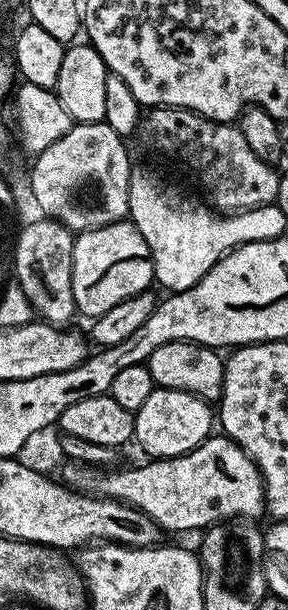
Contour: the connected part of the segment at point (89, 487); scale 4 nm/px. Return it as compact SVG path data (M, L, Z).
M213 434L208 439L201 442L200 445L193 452L187 452L184 456L165 456L163 458L152 458L147 461L149 464L140 464L137 468L128 468L125 472L110 472L114 470L104 470L101 476L96 476L97 469L92 466L81 466L76 462L65 463L64 477L62 477L63 483L67 487L85 494L95 494L97 496L103 496L110 500L121 500L123 504L128 504L132 508L142 510L147 514L157 526L165 533L168 532L192 532L195 528L199 530L207 530L212 527L213 524L220 523L221 520L235 520L237 518L260 518L263 517L266 512L266 505L264 502L264 479L260 476L260 469L256 467L256 463L250 459L244 452L243 448L238 447L235 442L229 440L227 436L223 434Z

